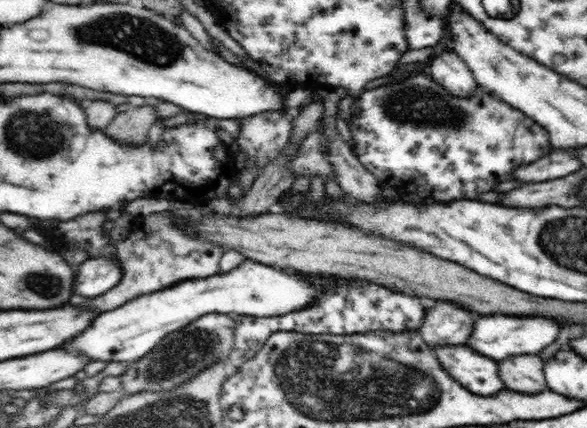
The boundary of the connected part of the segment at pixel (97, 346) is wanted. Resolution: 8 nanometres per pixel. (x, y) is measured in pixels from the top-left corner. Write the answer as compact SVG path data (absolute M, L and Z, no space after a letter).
M246 259L236 269L224 275L184 280L178 285L127 301L118 309L100 313L92 321L92 327L66 341L62 349L85 355L94 361L133 362L156 347L162 337L191 324L205 313L274 317L294 309L302 309L314 299L316 289L302 277Z

